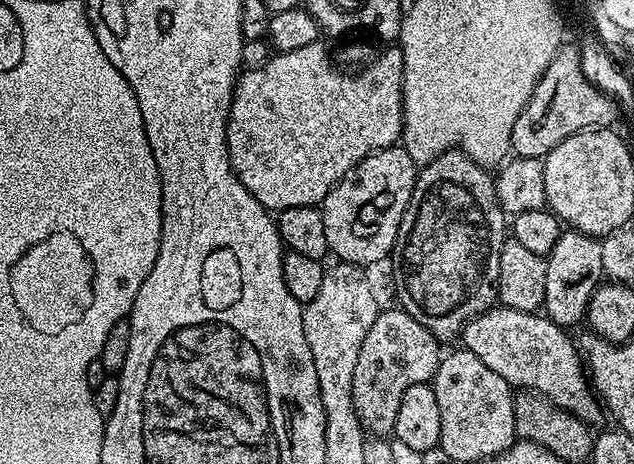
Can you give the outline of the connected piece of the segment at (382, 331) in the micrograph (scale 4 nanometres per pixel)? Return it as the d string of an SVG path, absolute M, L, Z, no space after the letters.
M379 310L368 337L364 337L364 345L360 345L356 373L352 373L352 405L363 432L381 437L393 432L405 391L417 383L433 380L440 362L438 347L437 337L407 311Z

